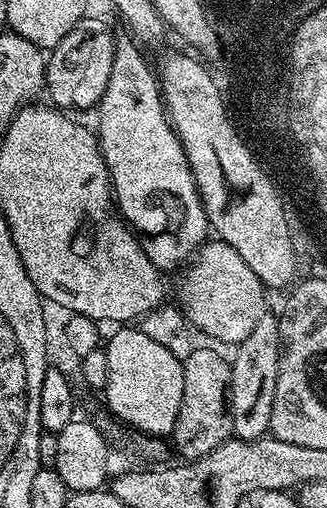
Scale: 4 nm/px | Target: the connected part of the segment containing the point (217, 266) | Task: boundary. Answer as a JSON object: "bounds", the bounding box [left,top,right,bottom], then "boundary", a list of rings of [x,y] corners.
{"bounds":[179,237,265,345],"boundary":[[[215,237],[203,244],[186,264],[187,272],[179,283],[181,310],[196,332],[204,331],[216,344],[237,345],[253,333],[253,325],[265,314],[262,281],[245,265],[241,253]]]}

